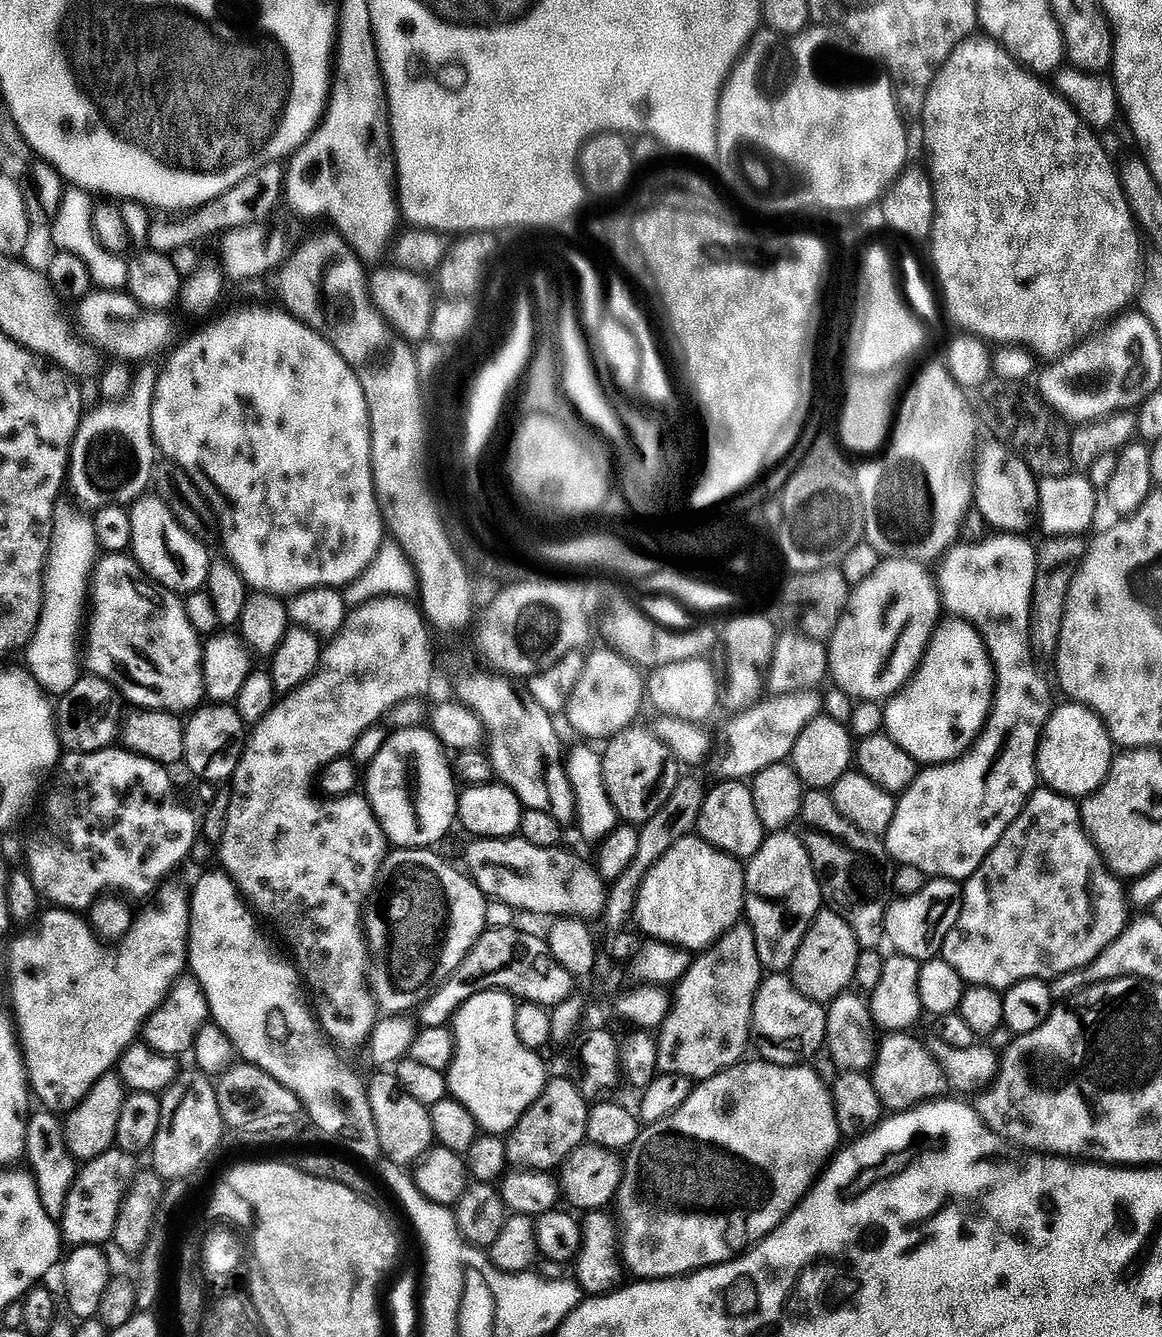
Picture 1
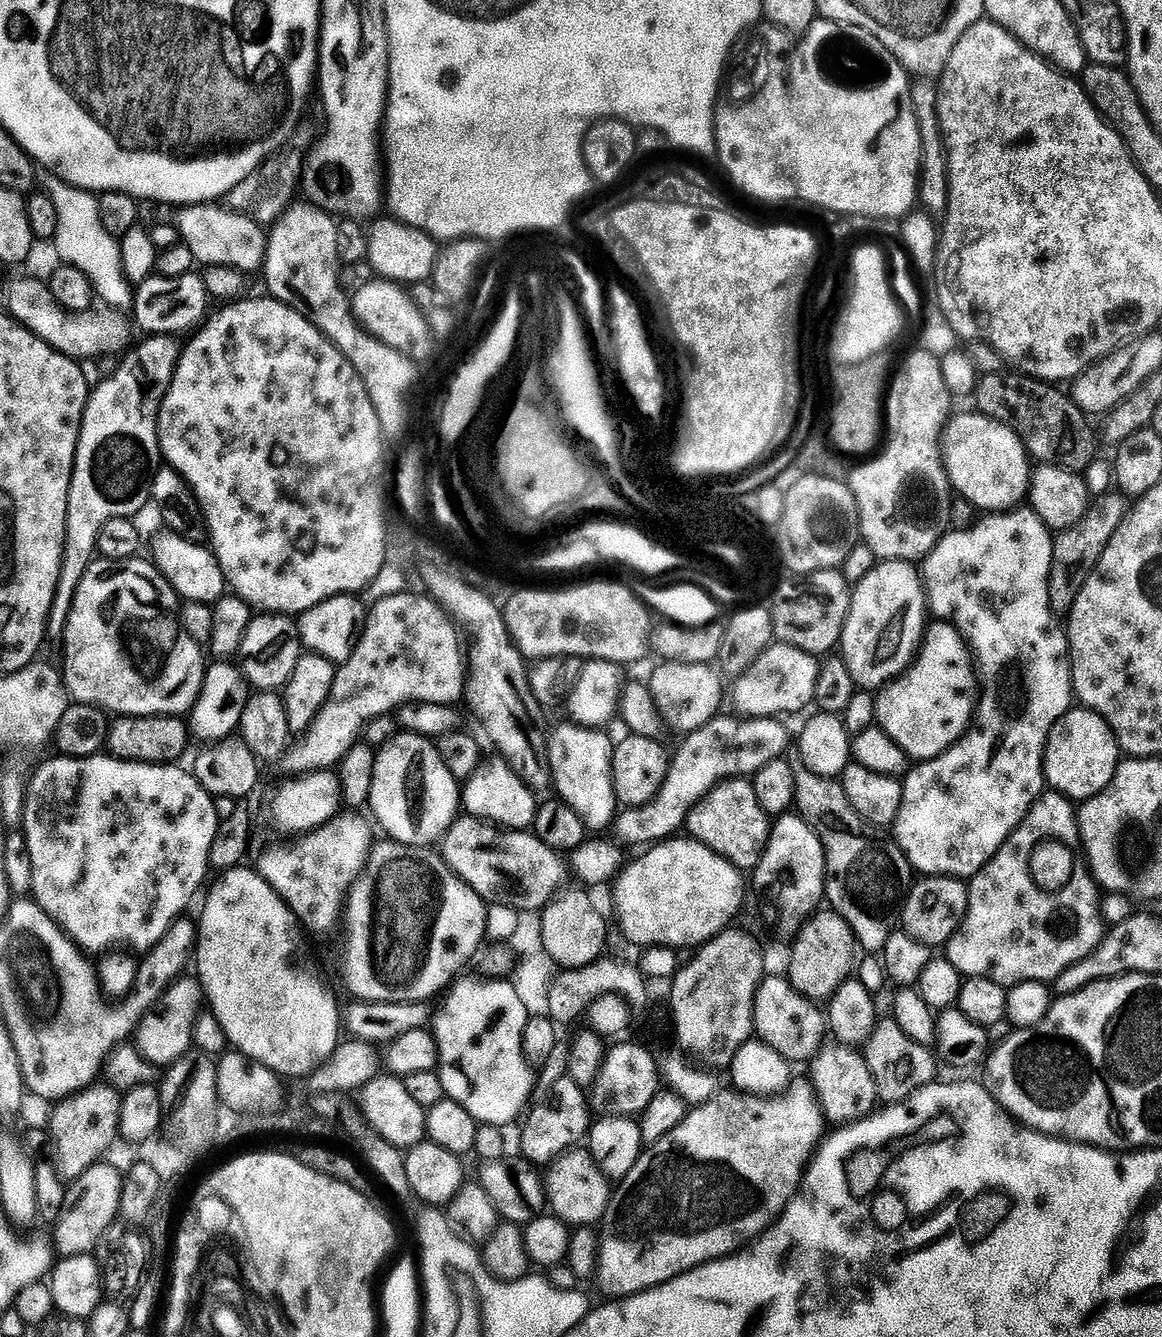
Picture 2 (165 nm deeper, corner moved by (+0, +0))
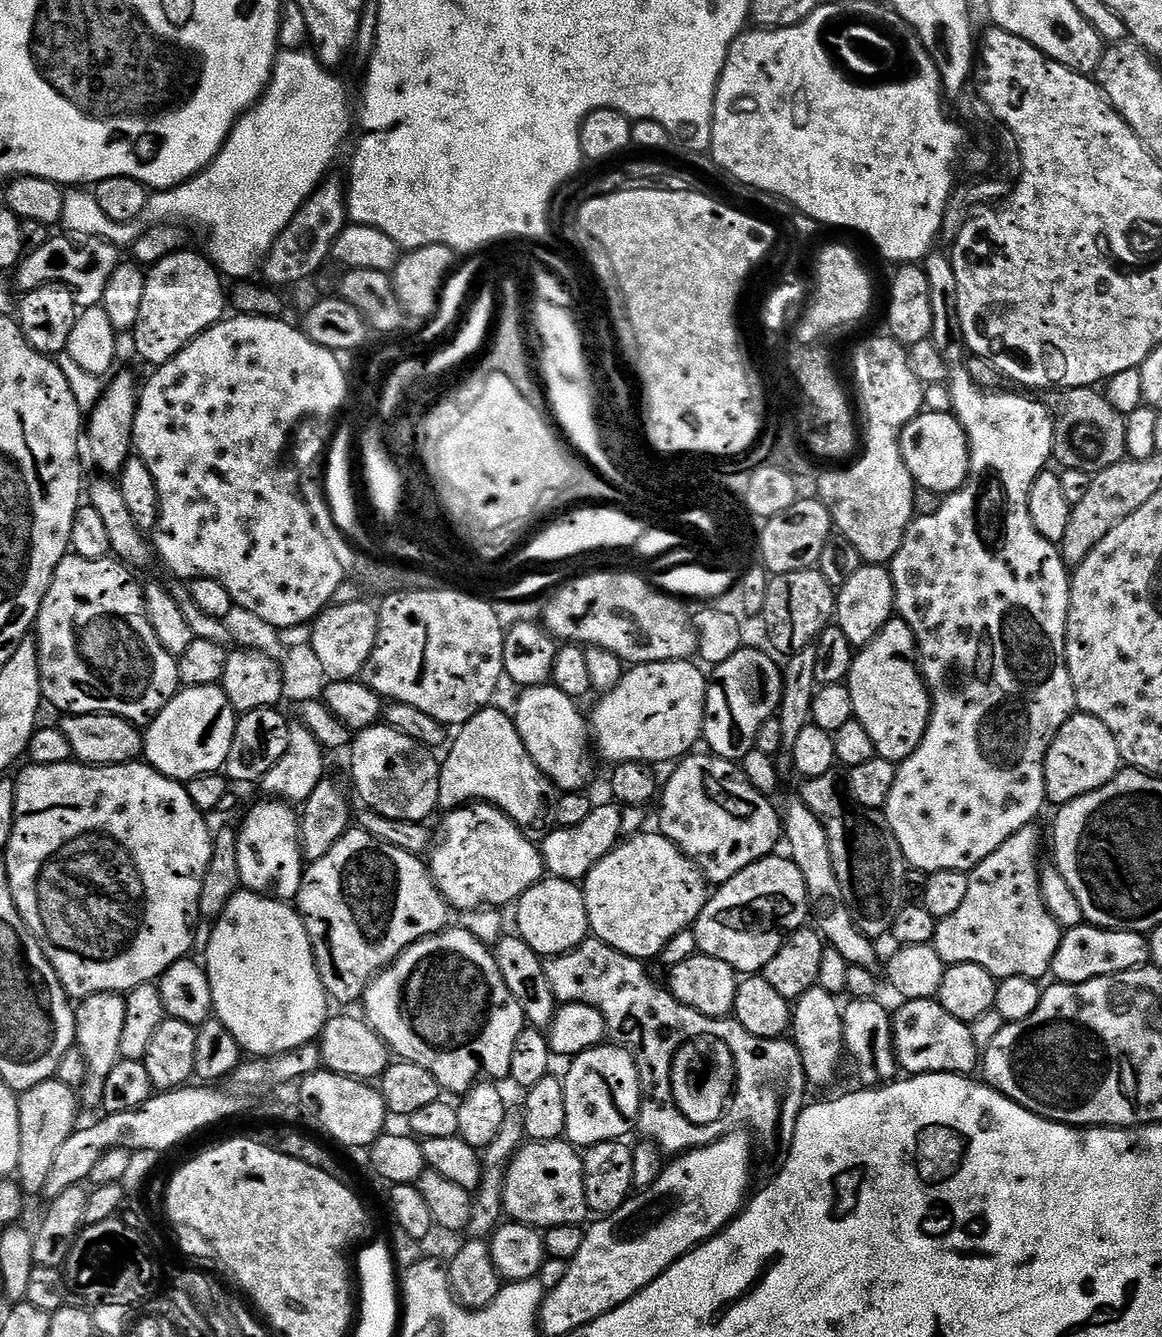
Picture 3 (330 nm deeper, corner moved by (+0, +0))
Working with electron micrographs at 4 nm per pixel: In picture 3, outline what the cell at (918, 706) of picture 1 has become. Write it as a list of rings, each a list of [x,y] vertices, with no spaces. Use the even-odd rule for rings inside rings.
[[[893,618],[852,657],[846,681],[852,714],[866,734],[870,734],[876,755],[884,760],[899,762],[912,756],[922,742],[932,716],[932,698],[921,669],[908,661],[917,648],[911,626],[905,620]]]

